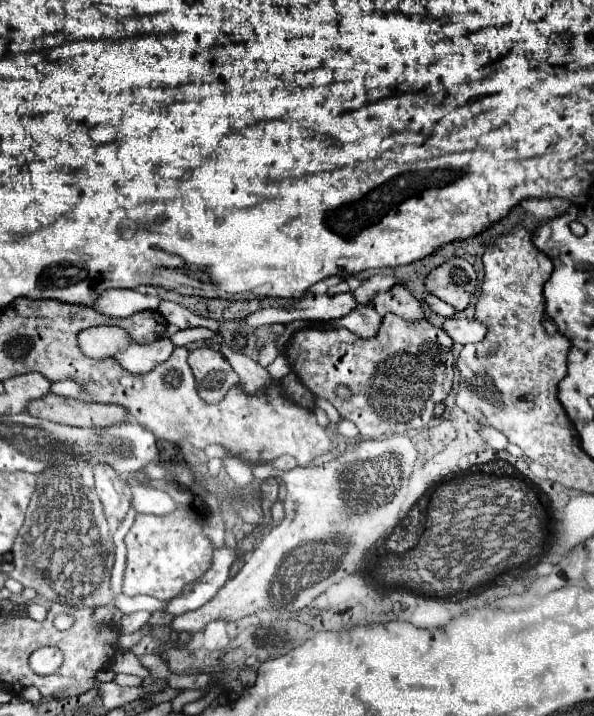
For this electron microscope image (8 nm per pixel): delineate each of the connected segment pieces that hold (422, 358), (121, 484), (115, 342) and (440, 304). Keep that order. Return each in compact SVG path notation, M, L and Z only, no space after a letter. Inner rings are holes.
M387 313L383 317L379 335L373 339L361 339L347 329L323 329L323 327L305 327L299 329L285 345L283 351L289 367L297 373L301 383L317 395L327 399L341 417L353 421L363 439L373 439L383 433L403 433L407 429L421 429L433 419L433 407L451 391L453 385L453 341L441 333L441 329L433 327L429 321L407 321L395 313ZM337 385L347 385L353 391L349 401L339 399L333 391Z
M109 465L95 467L95 493L103 503L105 515L115 517L117 521L121 521L131 507L125 495L125 487L127 487L127 481L123 481L113 467Z
M89 327L85 331L79 333L79 347L81 347L81 353L89 359L95 359L95 361L103 361L103 359L113 359L117 361L123 369L127 369L129 373L147 373L151 371L155 365L163 363L175 349L173 341L163 337L163 339L157 339L155 343L149 343L149 345L139 345L137 341L133 341L129 337L129 333L125 333L125 329L121 327Z
M423 293L421 301L423 301L423 303L429 307L429 311L435 313L435 315L441 315L441 317L453 317L453 315L455 315L455 309L453 309L451 305L447 305L445 301L441 301L439 297L435 297L435 295Z

